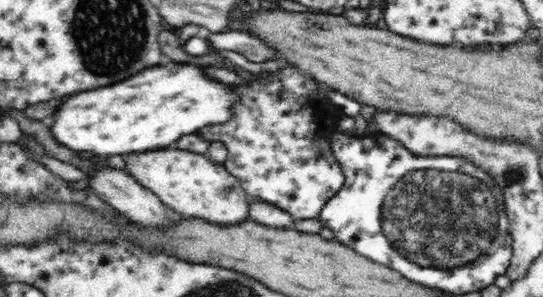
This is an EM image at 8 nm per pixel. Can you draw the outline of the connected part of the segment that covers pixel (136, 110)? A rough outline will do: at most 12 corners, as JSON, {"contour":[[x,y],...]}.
{"contour":[[172,60],[54,114],[56,142],[116,156],[231,116],[231,88]]}

